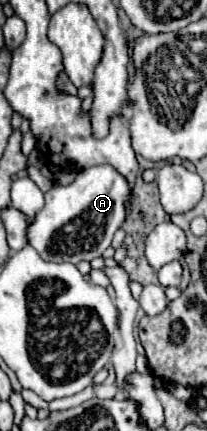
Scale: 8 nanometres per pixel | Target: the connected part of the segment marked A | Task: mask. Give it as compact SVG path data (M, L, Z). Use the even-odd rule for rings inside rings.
M111 165L81 169L73 183L53 187L45 193L45 207L27 229L29 243L45 261L79 263L101 257L111 245L115 231L125 221L125 203L131 199L127 179Z

